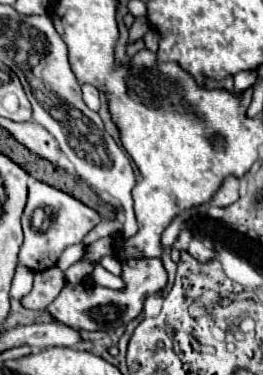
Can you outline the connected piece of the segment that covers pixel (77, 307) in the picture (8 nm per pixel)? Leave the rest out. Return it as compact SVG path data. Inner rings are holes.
M160 257L122 259L122 275L120 277L124 281L122 289L110 289L110 287L102 287L102 285L86 287L84 283L76 283L76 285L68 283L64 287L64 291L60 291L60 295L48 305L48 311L64 325L70 325L76 329L88 329L88 331L116 329L116 327L126 325L132 319L136 319L144 309L144 301L150 295L160 297L162 289L168 283L168 273L166 273Z

